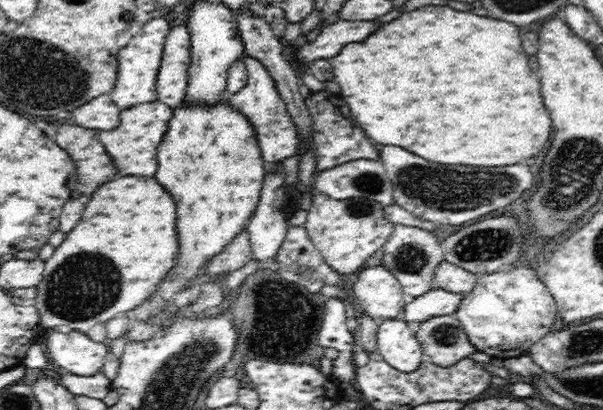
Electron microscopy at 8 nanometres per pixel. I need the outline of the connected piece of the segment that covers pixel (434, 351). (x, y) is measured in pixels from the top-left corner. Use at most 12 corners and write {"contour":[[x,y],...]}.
{"contour":[[455,315],[414,328],[423,362],[451,367],[477,352]]}

